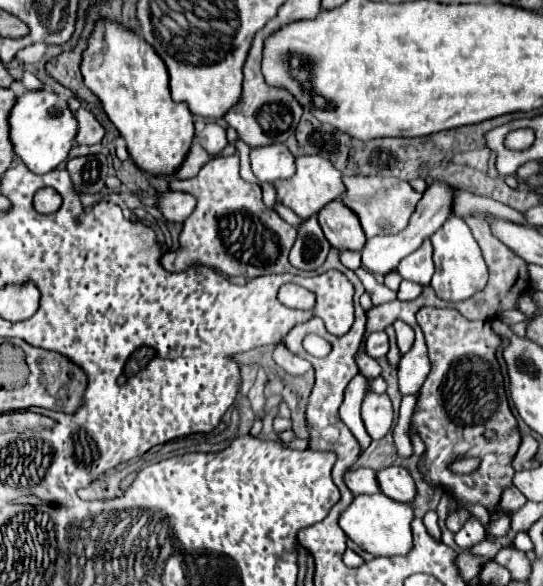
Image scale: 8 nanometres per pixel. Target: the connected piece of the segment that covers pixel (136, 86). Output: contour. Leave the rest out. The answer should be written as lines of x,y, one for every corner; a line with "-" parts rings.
100,18
94,24
86,50
82,52
80,72
84,76
84,84
98,96
98,100
104,106
104,112
118,128
120,136
126,140
130,158
136,162
136,166
154,176
172,174
182,164
186,152
190,150
194,138
194,116
186,104
172,100
168,68
162,62
162,58
154,52
154,48
124,24
114,22
110,18

